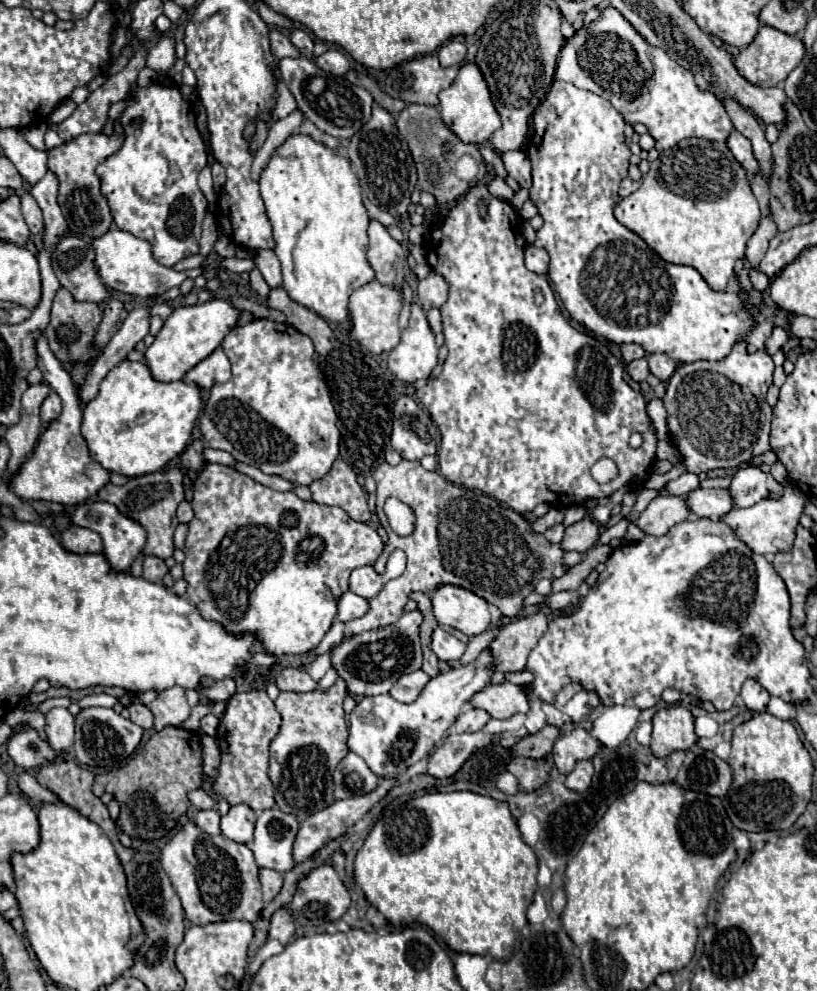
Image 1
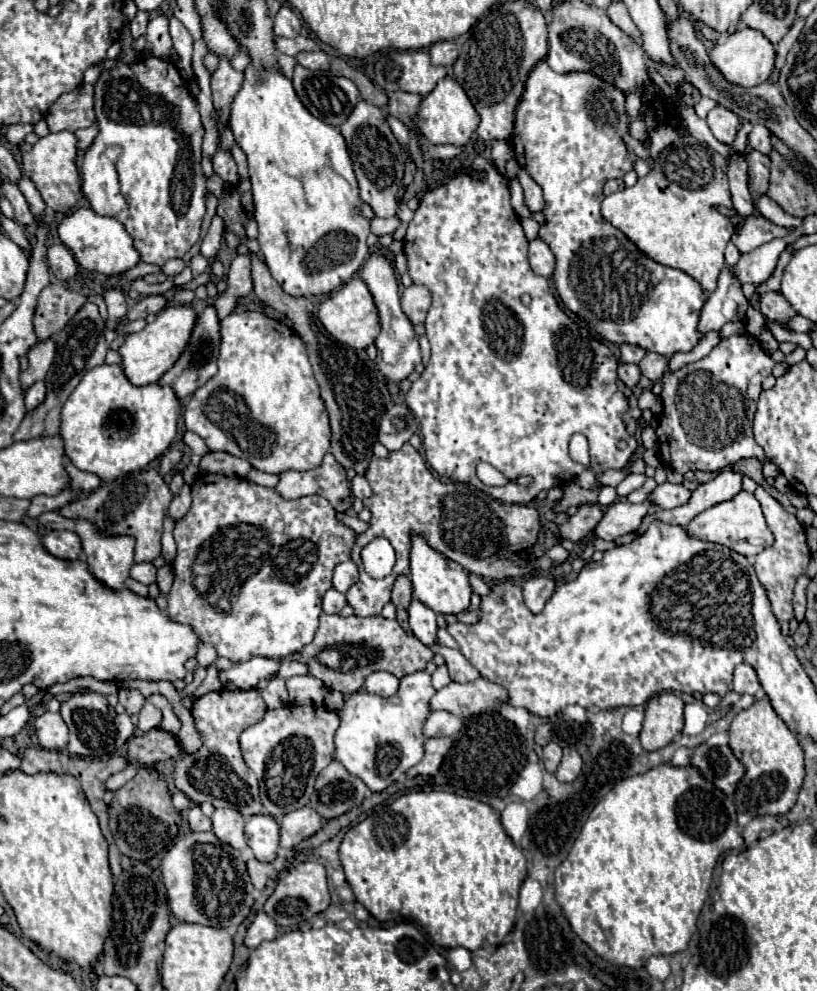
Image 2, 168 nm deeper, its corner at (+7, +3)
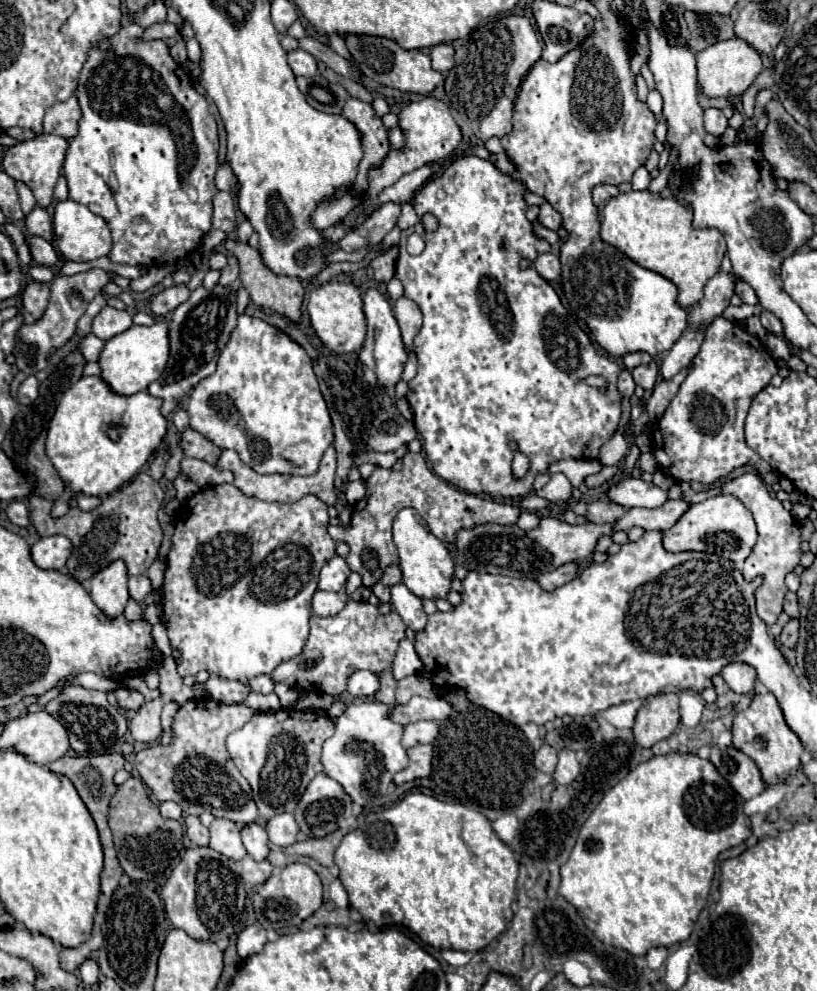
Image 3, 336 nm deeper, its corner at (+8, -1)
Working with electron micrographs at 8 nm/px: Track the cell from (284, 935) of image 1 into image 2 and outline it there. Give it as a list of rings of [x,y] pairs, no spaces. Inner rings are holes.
[[[260,911],[256,915],[256,919],[252,921],[252,925],[248,927],[248,933],[244,937],[244,945],[248,949],[256,949],[262,941],[270,941],[276,935],[278,935],[276,923],[272,923],[272,919],[268,919],[268,915],[264,915],[264,911]]]

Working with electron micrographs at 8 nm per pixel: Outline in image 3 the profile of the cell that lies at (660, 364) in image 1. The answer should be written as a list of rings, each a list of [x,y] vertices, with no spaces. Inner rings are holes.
[[[651,361],[649,365],[639,365],[631,373],[633,373],[635,383],[647,391],[651,391],[655,387],[655,383],[659,381],[659,365],[655,361]]]

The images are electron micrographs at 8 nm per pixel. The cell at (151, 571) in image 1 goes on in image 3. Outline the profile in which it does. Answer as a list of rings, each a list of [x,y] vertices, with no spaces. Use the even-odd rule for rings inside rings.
[[[137,575],[137,577],[129,577],[129,595],[141,603],[145,599],[147,593],[151,593],[151,581],[147,575]]]

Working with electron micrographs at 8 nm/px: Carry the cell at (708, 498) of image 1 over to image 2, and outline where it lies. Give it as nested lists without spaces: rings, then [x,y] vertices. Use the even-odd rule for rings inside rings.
[[[662,483],[658,485],[650,495],[648,495],[648,501],[654,505],[654,507],[660,507],[660,509],[672,509],[672,507],[678,507],[680,503],[684,503],[684,499],[688,499],[690,491],[682,485],[674,485],[674,483]]]

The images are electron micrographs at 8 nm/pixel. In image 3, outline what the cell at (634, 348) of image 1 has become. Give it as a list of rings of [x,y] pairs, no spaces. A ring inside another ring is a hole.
[[[627,353],[627,355],[623,357],[623,363],[625,363],[627,369],[635,369],[637,365],[649,363],[651,359],[653,359],[653,357],[651,357],[649,353]]]

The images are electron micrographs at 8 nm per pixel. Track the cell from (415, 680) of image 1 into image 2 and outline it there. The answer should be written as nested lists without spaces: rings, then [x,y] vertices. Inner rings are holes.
[[[374,671],[364,681],[364,689],[368,693],[380,695],[380,697],[392,697],[396,693],[398,685],[400,685],[400,681],[394,675],[388,675],[386,671]]]

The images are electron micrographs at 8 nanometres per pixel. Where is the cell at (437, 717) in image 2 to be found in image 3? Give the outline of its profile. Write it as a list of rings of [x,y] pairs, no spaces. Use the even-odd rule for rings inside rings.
[[[417,721],[417,723],[409,723],[405,727],[403,733],[403,747],[411,749],[419,743],[433,743],[439,737],[441,725],[439,723],[431,723],[431,721]]]

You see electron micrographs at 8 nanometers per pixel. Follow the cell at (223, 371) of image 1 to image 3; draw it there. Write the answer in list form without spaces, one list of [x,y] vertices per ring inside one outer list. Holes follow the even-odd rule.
[[[215,285],[211,291],[203,287],[195,289],[191,297],[173,311],[169,325],[171,355],[161,377],[153,381],[147,389],[151,395],[163,399],[163,415],[173,413],[199,381],[215,373],[217,359],[237,325],[235,307],[235,287]]]

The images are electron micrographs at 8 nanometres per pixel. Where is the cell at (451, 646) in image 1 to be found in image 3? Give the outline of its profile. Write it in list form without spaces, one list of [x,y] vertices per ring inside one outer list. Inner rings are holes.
[[[399,583],[391,587],[391,601],[395,611],[411,631],[423,631],[423,627],[427,625],[427,613],[423,611],[423,603],[419,597],[415,597],[403,583]]]

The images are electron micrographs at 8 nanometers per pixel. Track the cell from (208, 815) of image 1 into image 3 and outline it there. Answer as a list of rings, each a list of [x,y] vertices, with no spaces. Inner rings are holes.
[[[187,815],[185,817],[185,827],[187,827],[187,835],[189,835],[191,843],[195,843],[195,845],[209,845],[209,829],[201,825],[199,817]]]

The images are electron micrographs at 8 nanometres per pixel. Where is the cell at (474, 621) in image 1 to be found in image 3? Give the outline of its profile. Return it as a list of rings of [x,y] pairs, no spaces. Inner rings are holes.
[[[403,509],[393,523],[393,541],[399,549],[399,567],[403,571],[403,585],[419,599],[447,599],[455,575],[455,563],[447,547],[429,531],[427,523],[415,509]]]

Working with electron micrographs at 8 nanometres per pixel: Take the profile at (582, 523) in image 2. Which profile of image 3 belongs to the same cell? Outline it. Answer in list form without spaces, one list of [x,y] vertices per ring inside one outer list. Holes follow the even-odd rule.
[[[593,501],[587,505],[587,521],[593,523],[613,523],[625,515],[625,507],[617,503],[605,503],[605,501]]]

